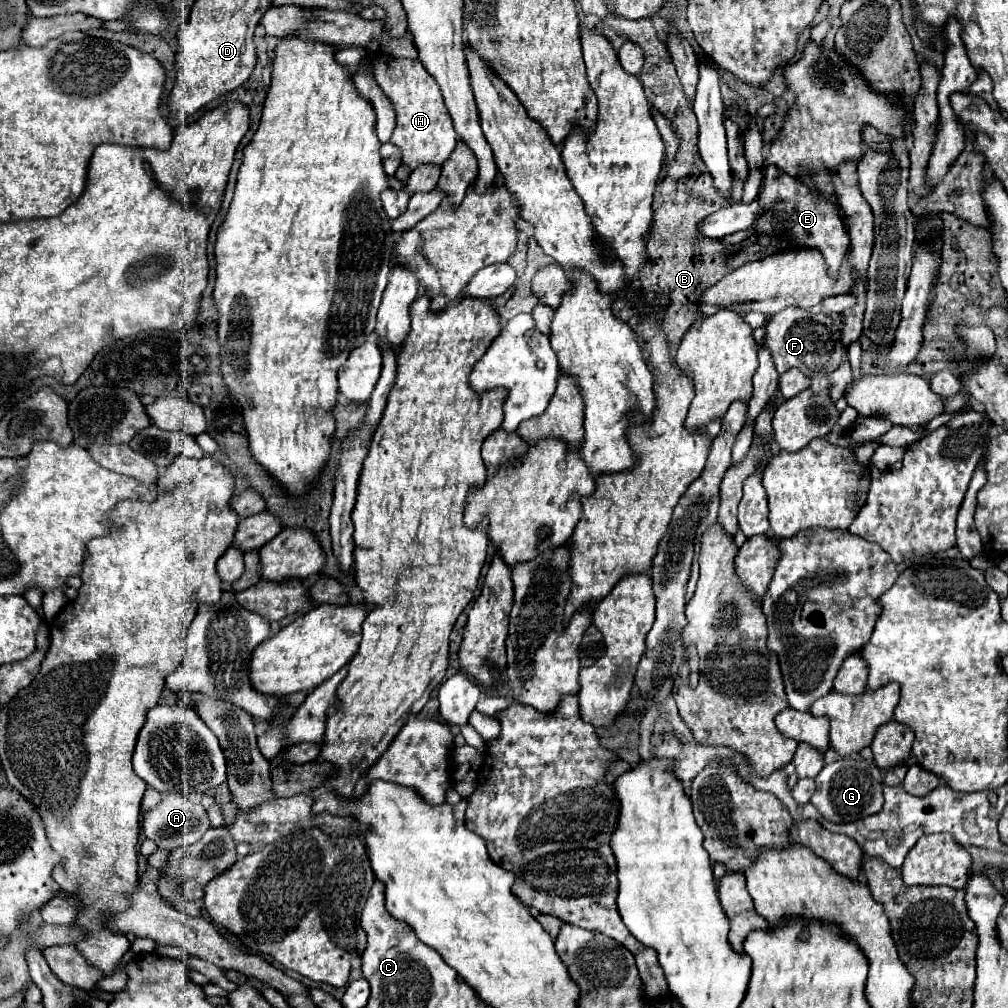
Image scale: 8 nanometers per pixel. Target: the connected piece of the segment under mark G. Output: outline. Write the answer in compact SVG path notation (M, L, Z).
M855 758L835 760L823 766L815 782L817 790L811 796L811 804L831 822L855 822L883 808L883 776L873 762Z

